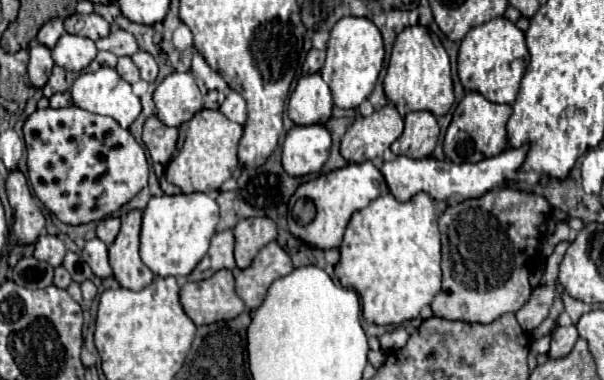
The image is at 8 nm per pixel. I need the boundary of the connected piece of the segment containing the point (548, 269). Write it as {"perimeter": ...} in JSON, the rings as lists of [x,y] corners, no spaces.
{"perimeter":[[[559,242],[555,246],[555,252],[549,258],[545,258],[543,272],[541,272],[541,284],[537,288],[533,288],[531,298],[515,312],[515,318],[525,332],[531,332],[533,328],[537,328],[543,322],[543,318],[547,316],[549,304],[553,304],[553,298],[557,292],[559,264],[561,264],[561,258],[563,258],[567,246],[569,246],[569,242]]]}

